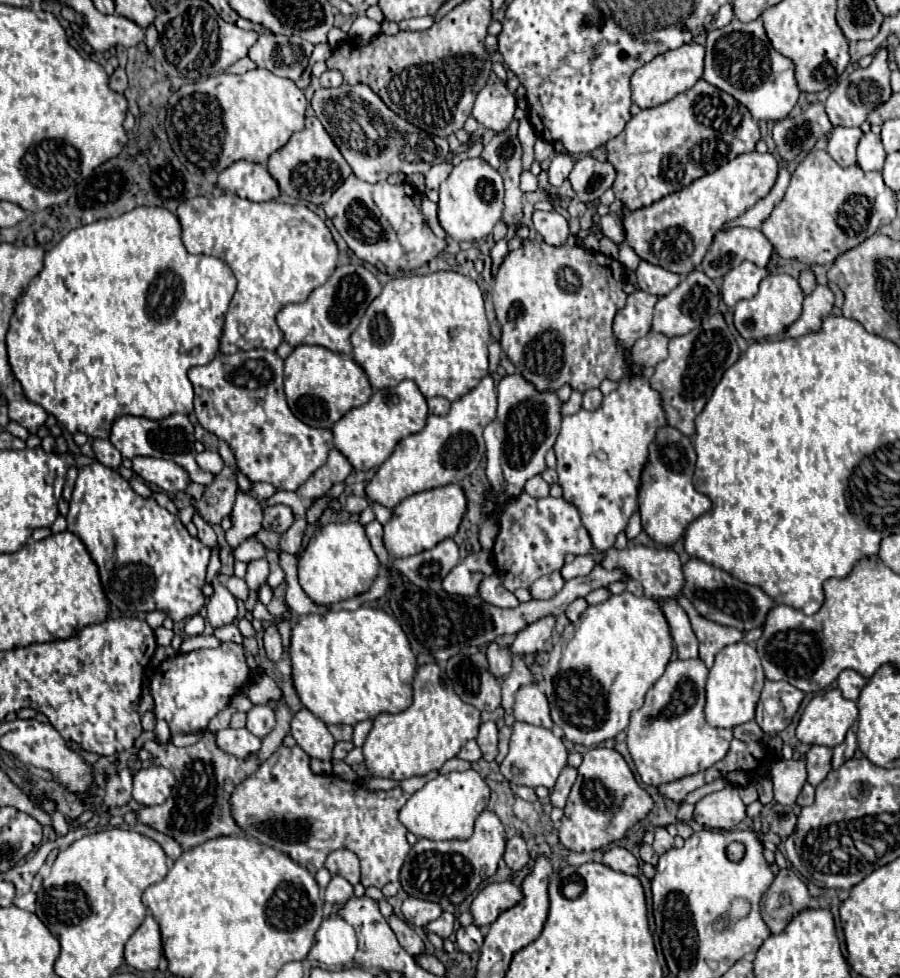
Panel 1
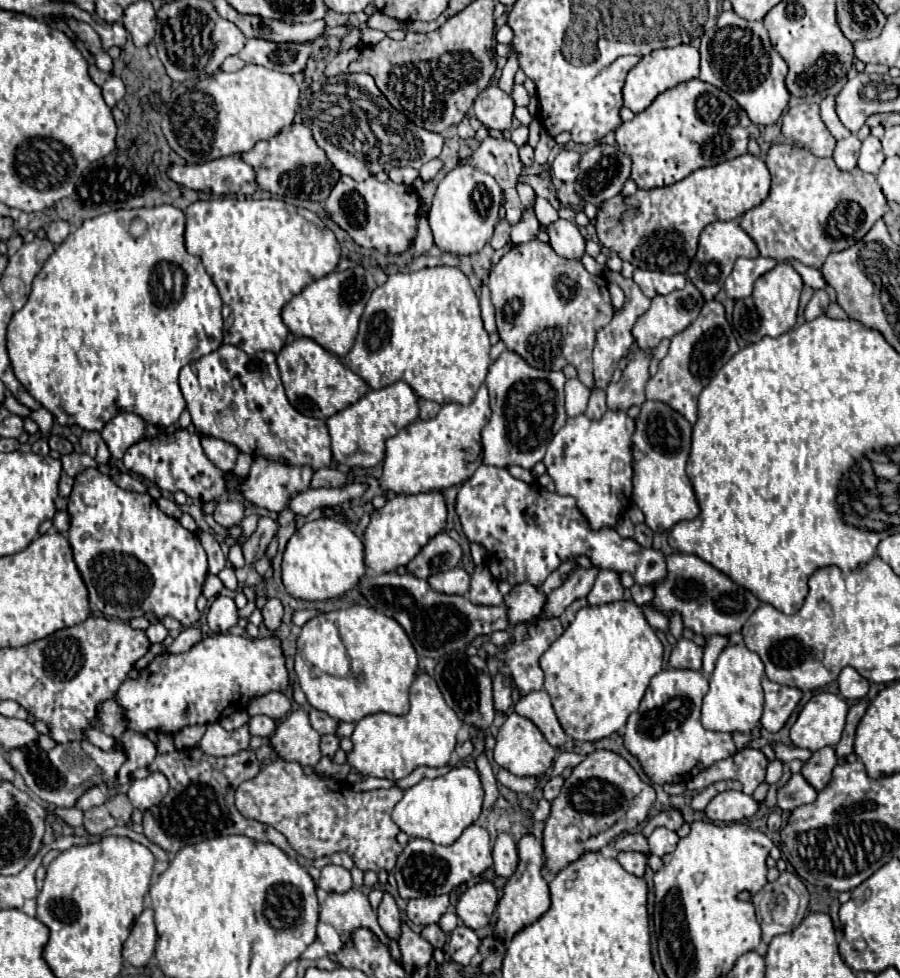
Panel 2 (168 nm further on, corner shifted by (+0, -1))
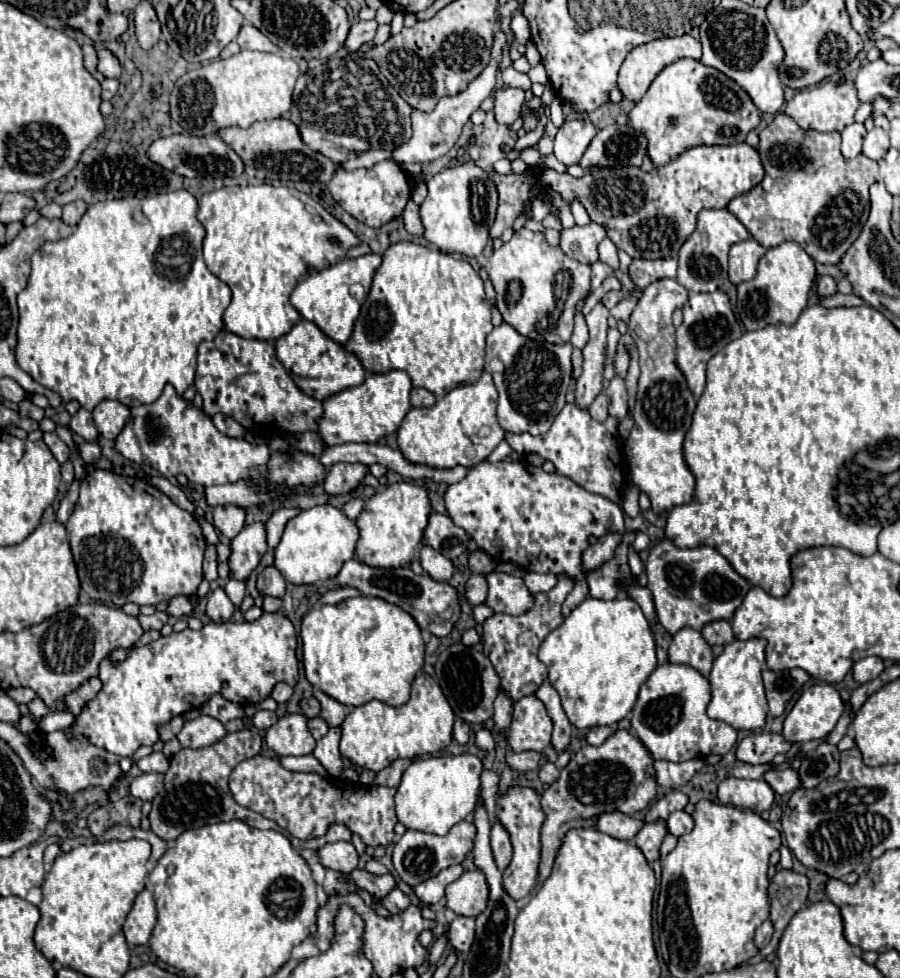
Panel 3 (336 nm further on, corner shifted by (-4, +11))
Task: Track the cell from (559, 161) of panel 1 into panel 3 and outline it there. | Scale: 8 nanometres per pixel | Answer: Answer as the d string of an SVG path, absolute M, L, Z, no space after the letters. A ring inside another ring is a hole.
M566 120L554 138L554 156L564 166L578 164L594 134L596 134L596 128L590 122Z

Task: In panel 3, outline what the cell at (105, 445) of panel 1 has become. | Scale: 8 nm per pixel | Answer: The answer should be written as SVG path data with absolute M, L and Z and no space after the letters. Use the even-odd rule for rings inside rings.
M80 408L74 416L72 416L72 422L70 422L70 428L72 428L72 432L76 432L78 436L82 436L86 442L96 442L98 440L98 436L100 436L100 432L98 432L98 428L96 428L96 424L94 424L94 420L92 420L92 414L88 412L88 410L84 410L84 408Z

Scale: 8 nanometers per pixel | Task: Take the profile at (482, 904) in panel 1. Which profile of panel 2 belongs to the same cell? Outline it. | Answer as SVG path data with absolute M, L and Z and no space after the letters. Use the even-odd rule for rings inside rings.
M478 882L460 896L456 904L456 914L468 928L478 930L490 922L496 904L498 890L490 882Z

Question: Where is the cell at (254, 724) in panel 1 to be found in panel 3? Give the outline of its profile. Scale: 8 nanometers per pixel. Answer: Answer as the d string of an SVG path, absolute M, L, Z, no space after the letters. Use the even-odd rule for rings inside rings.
M258 710L258 712L254 714L254 718L252 718L252 722L254 722L254 726L256 726L258 730L268 730L276 720L278 720L276 712L270 712L270 710Z

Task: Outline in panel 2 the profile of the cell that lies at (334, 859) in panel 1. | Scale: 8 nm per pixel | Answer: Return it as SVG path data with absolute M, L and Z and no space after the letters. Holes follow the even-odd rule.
M198 748L174 750L170 754L156 756L156 760L150 764L150 770L162 772L170 782L170 790L164 796L164 800L160 802L160 810L152 808L152 810L146 812L146 816L144 816L144 836L150 842L158 844L168 854L176 854L182 846L196 844L196 842L202 842L202 840L208 840L208 838L216 838L216 836L224 836L224 834L244 834L252 840L276 844L290 858L298 860L306 868L312 866L312 864L316 864L318 868L322 868L326 864L340 864L340 866L350 870L354 866L352 858L346 852L336 852L336 854L332 854L332 858L320 858L316 862L306 860L290 848L288 840L278 830L274 830L272 826L266 826L262 822L248 820L236 810L234 790L244 780L254 778L260 770L260 764L258 764L256 754L252 750L240 750L240 754L232 754L232 756L226 756L226 758L208 756L208 754L200 752Z

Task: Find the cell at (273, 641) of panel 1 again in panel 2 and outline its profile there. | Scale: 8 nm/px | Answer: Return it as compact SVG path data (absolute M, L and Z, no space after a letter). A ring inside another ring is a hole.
M268 598L268 602L262 608L262 616L264 616L264 624L268 626L268 630L276 630L280 626L284 608L282 602L278 598Z

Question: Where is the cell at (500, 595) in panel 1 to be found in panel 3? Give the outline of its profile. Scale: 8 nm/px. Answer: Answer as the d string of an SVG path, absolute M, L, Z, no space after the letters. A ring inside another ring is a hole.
M472 574L466 582L466 600L470 604L484 604L488 596L488 582L484 574Z

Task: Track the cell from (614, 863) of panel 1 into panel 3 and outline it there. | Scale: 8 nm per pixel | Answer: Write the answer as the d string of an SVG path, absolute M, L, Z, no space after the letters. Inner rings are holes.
M664 822L644 824L644 828L634 836L634 844L642 850L642 854L648 862L654 862L660 856L658 850L660 850L660 844L662 844L664 836L666 836Z

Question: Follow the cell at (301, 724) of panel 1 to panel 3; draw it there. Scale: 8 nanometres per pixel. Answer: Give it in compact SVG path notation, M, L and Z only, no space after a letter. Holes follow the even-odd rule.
M286 714L266 732L266 744L278 756L304 756L312 754L316 740L308 730L304 714Z

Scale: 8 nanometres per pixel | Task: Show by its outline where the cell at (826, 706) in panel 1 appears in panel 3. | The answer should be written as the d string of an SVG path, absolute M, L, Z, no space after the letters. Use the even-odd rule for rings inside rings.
M826 682L814 684L802 692L784 720L782 735L788 742L808 742L826 738L844 714L840 692Z

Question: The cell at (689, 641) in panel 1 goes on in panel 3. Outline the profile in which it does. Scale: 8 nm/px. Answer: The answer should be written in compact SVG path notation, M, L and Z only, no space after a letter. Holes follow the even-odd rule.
M684 628L672 636L668 658L674 664L688 664L700 670L700 674L704 676L710 674L712 660L714 660L710 644L702 638L698 630L692 630L692 628Z

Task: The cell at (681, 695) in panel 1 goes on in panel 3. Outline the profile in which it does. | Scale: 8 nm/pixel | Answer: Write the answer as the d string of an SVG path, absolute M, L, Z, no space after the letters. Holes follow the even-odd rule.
M686 664L658 666L648 680L640 686L638 700L632 708L632 728L640 742L650 750L654 760L684 762L694 758L706 758L710 754L724 756L738 740L736 728L726 722L706 716L710 702L710 682L696 668Z

